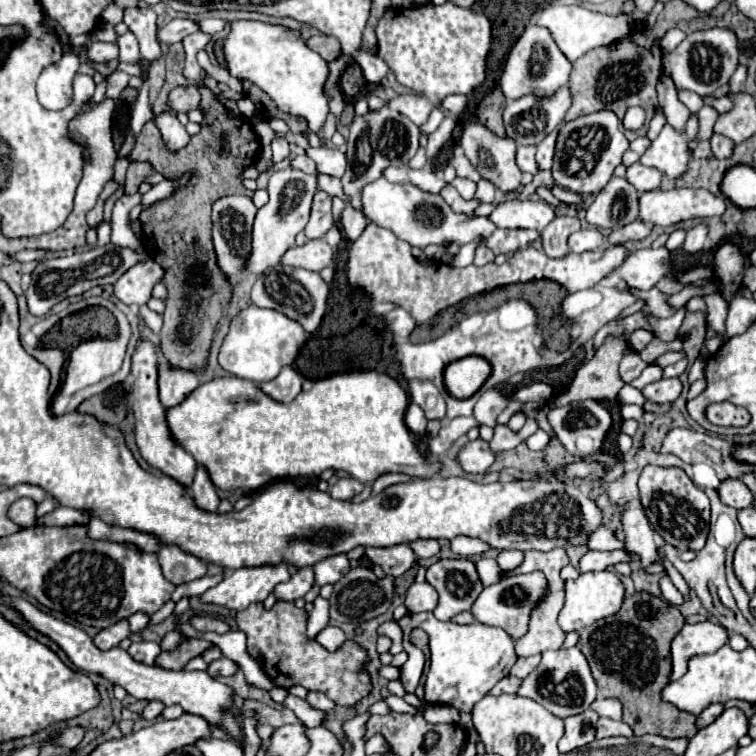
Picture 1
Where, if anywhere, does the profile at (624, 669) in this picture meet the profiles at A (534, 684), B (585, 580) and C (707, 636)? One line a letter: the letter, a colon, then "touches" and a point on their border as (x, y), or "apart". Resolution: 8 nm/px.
A: touches (589, 669)
B: touches (605, 617)
C: touches (671, 653)

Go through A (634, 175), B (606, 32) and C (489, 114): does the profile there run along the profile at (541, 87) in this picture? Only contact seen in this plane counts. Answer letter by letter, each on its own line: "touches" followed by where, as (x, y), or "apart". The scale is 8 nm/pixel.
A: apart
B: touches (555, 42)
C: touches (503, 93)

